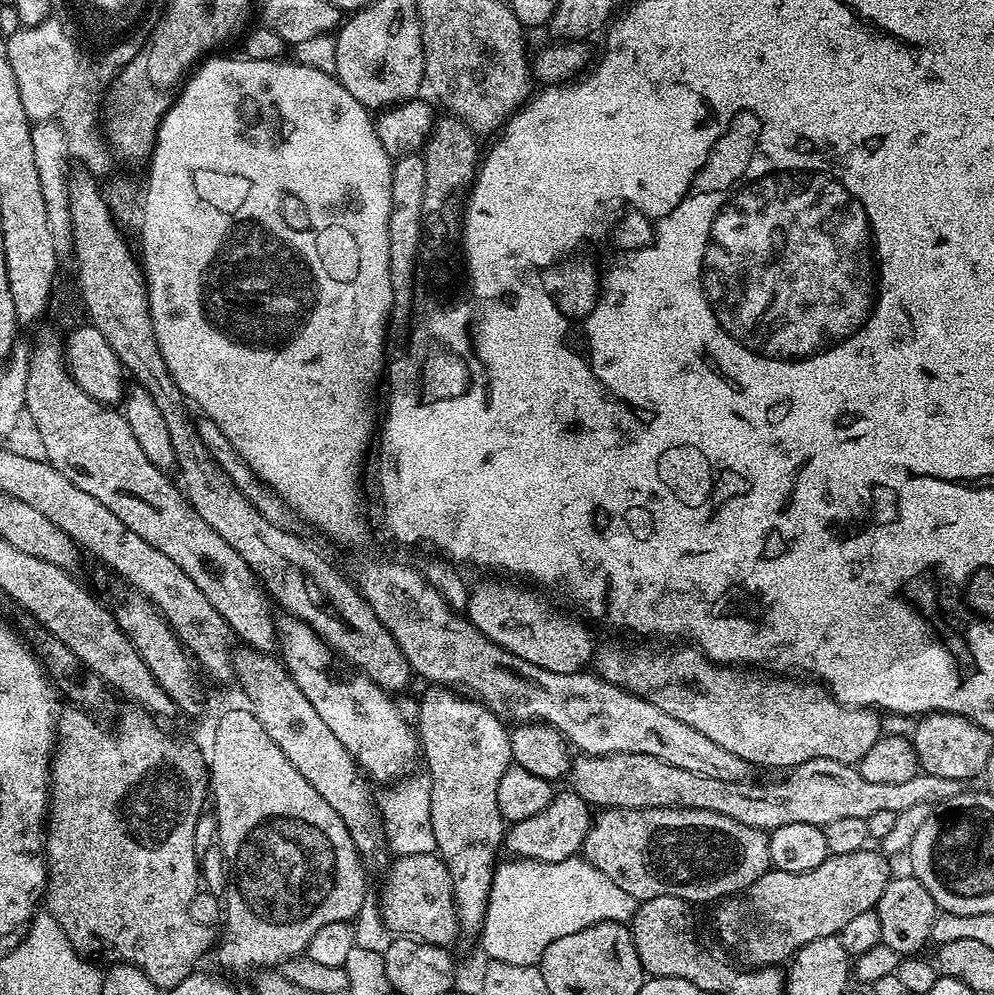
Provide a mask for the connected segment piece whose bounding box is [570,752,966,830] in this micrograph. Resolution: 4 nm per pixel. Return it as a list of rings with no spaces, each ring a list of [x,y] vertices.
[[[619,752],[613,756],[577,755],[570,764],[571,791],[582,797],[589,806],[597,809],[606,808],[697,808],[710,810],[718,814],[726,814],[736,822],[742,822],[751,828],[771,830],[790,826],[794,822],[803,824],[819,824],[838,822],[838,818],[862,818],[875,814],[878,810],[892,810],[896,813],[910,810],[915,804],[944,806],[950,798],[966,791],[965,781],[954,778],[938,778],[918,774],[910,782],[866,782],[862,778],[859,767],[842,762],[834,762],[830,758],[814,758],[802,762],[798,766],[787,769],[783,773],[784,780],[760,780],[752,784],[751,779],[738,782],[722,782],[718,778],[706,778],[696,772],[682,770],[678,766],[670,766],[670,762],[654,758],[650,754],[634,754]]]

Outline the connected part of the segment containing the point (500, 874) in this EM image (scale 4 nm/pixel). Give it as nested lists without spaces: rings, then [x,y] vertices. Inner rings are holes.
[[[579,855],[553,864],[508,858],[505,864],[503,861],[496,865],[478,941],[489,961],[530,967],[539,965],[546,946],[558,938],[607,920],[619,924],[631,921],[637,907],[638,901],[622,886],[614,886],[602,870]]]

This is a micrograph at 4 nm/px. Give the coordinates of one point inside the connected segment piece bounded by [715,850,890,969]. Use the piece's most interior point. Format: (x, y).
(781, 912)

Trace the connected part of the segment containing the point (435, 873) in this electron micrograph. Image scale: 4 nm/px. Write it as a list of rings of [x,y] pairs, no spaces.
[[[430,852],[410,854],[396,856],[393,861],[388,868],[388,881],[380,892],[380,916],[385,926],[400,938],[415,938],[426,944],[451,945],[460,927],[450,874],[439,855]]]

